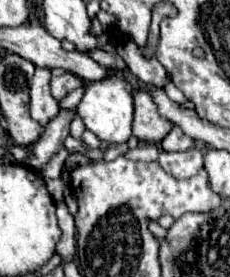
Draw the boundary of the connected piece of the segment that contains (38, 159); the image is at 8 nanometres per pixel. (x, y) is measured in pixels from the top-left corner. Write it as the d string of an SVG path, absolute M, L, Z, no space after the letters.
M60 109L60 117L54 117L48 125L46 131L40 135L40 139L32 145L30 157L24 161L34 171L42 171L42 167L50 161L52 155L56 155L60 149L64 149L64 139L70 133L70 121L76 117L76 111L66 111Z

